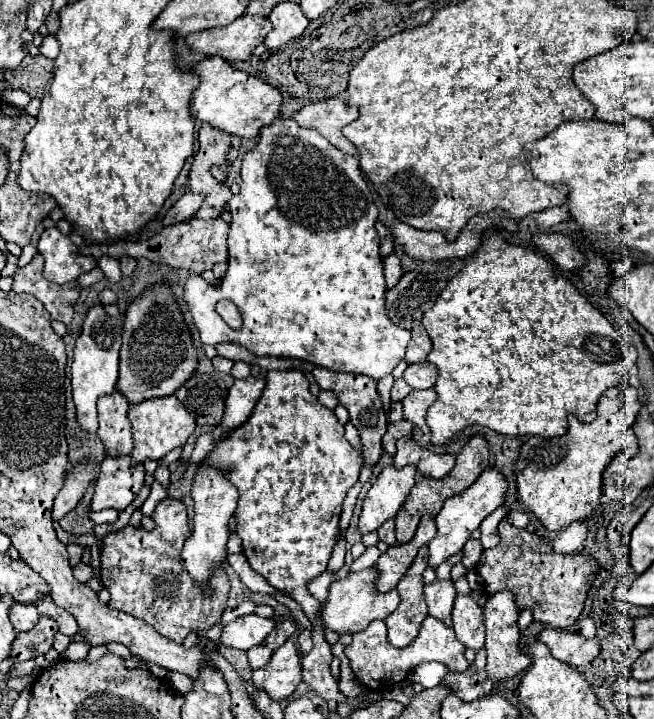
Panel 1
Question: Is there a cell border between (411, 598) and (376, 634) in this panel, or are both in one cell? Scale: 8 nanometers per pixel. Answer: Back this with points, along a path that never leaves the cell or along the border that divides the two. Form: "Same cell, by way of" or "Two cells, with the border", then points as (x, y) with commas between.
Two cells, with the border (384, 621), (387, 626), (388, 640), (396, 648), (406, 648), (406, 646), (409, 646), (418, 637), (422, 624), (424, 623), (426, 616), (429, 615)

